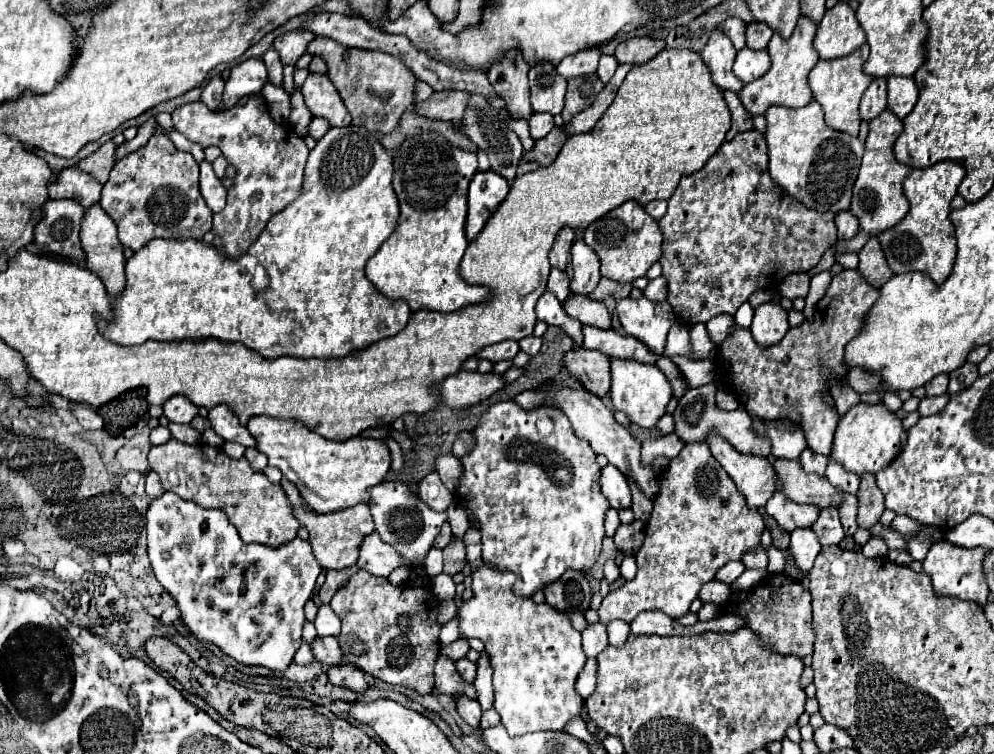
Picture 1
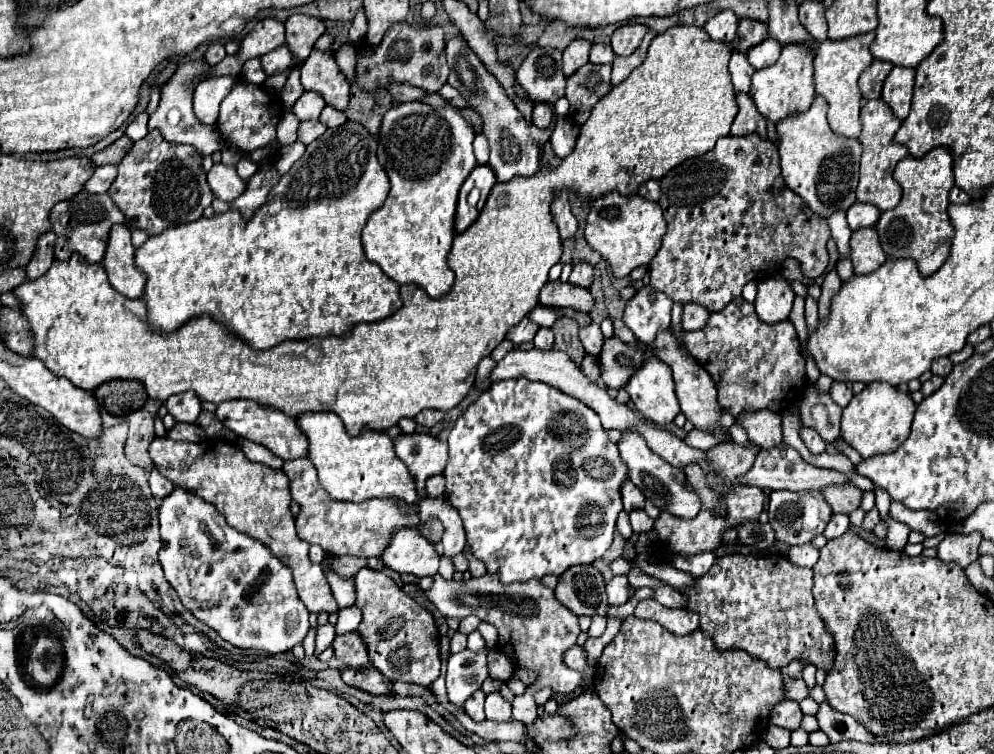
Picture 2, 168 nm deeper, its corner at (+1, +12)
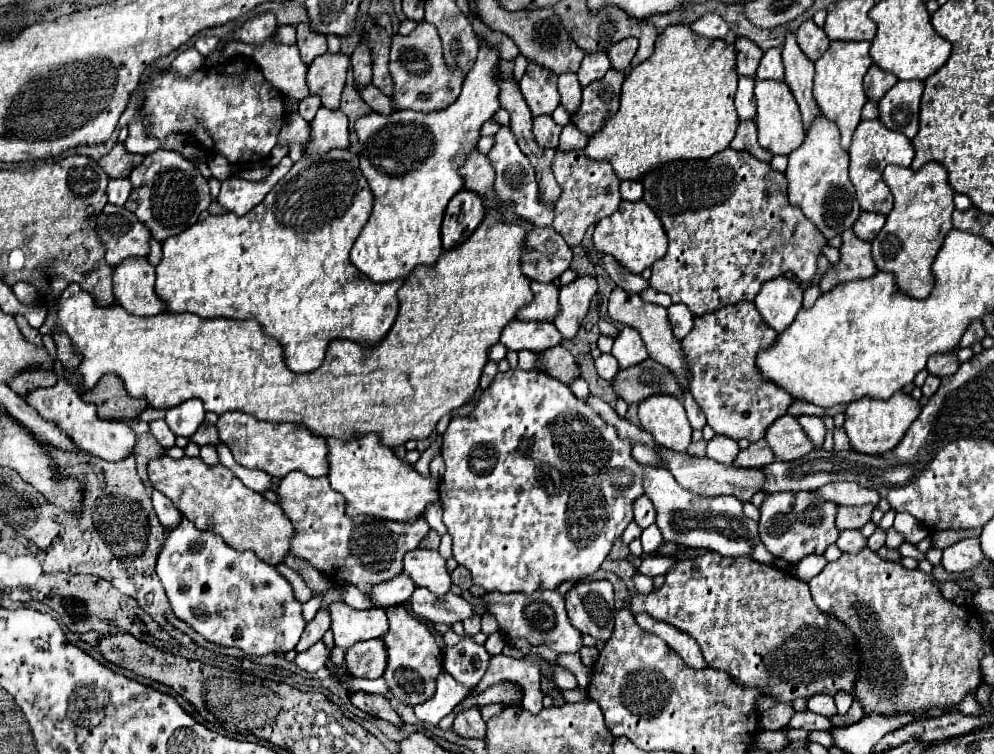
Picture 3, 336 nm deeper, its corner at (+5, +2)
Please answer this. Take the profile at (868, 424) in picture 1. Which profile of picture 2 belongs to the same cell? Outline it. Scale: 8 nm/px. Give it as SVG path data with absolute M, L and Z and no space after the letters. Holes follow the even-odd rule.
M882 382L868 384L842 412L842 438L856 448L862 458L892 452L908 438L914 412L916 404L908 392L900 392L898 388Z

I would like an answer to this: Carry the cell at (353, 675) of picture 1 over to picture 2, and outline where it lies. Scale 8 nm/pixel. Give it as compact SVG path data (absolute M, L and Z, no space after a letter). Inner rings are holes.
M368 666L364 670L342 670L342 680L348 686L354 686L358 690L364 690L368 694L376 694L376 696L386 696L390 694L390 684L386 678L382 678L382 674L378 674L378 670L374 670L374 666Z

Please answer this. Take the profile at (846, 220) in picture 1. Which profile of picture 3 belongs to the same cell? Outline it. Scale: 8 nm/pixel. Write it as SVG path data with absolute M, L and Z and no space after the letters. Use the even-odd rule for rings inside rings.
M862 212L856 220L856 224L852 226L854 234L862 240L874 240L874 236L882 230L884 226L884 216L882 214L872 214L872 212Z

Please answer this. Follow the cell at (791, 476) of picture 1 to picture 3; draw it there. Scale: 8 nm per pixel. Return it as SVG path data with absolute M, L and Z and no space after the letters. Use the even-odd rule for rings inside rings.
M864 504L864 506L838 506L836 512L836 526L838 530L848 530L848 528L862 528L874 510L874 504Z

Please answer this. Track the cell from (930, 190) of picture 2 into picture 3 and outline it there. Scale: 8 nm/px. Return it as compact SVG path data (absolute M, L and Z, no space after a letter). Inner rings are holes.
M928 162L920 170L904 168L904 166L886 166L884 168L884 182L888 184L892 196L894 196L894 208L886 216L884 228L878 232L878 236L872 240L872 258L876 262L878 270L892 272L896 276L896 284L900 290L906 290L912 298L928 298L934 290L934 274L932 274L932 262L942 248L944 236L952 228L952 212L954 212L954 190L948 182L948 172L938 162Z

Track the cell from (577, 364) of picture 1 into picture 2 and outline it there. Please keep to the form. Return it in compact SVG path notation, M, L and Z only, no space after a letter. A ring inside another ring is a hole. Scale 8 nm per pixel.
M608 338L600 354L600 368L602 368L604 384L616 390L624 388L630 374L634 374L634 370L642 366L644 358L646 358L644 350L636 346L628 346L618 338Z

